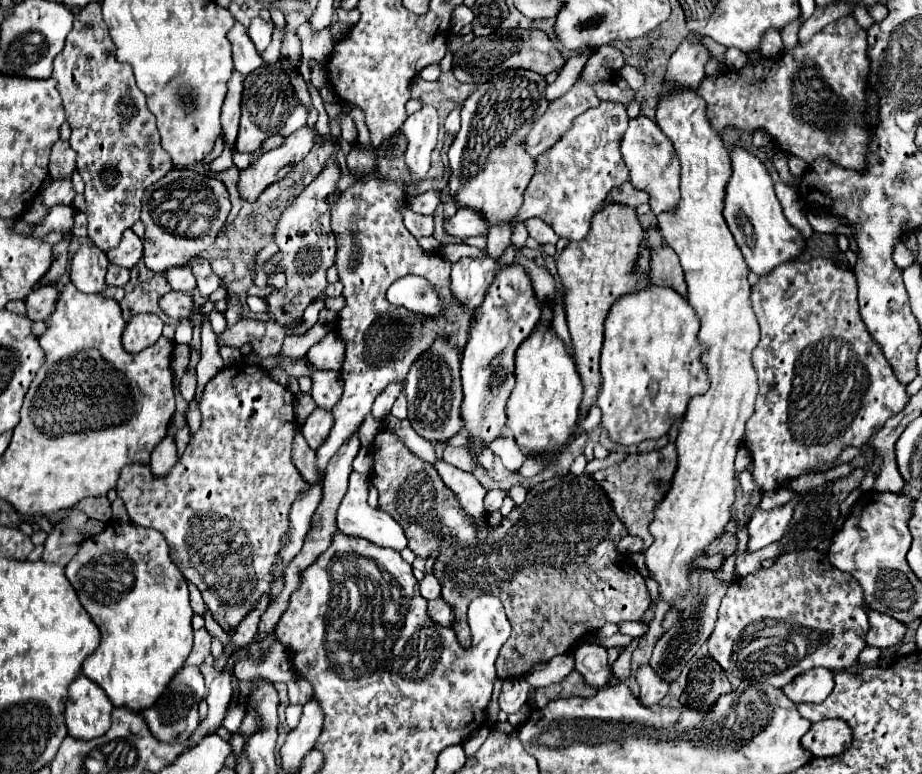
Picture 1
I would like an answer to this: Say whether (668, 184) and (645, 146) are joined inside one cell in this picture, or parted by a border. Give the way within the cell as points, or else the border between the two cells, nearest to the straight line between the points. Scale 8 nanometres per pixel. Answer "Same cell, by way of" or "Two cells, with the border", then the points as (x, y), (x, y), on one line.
Same cell, by way of (663, 184)

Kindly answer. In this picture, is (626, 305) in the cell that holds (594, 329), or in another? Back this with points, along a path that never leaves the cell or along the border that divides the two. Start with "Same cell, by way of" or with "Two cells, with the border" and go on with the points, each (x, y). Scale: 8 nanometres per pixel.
Two cells, with the border (595, 404), (601, 387), (600, 357), (603, 345), (604, 321), (608, 316), (610, 307), (622, 295), (627, 295), (637, 290)

